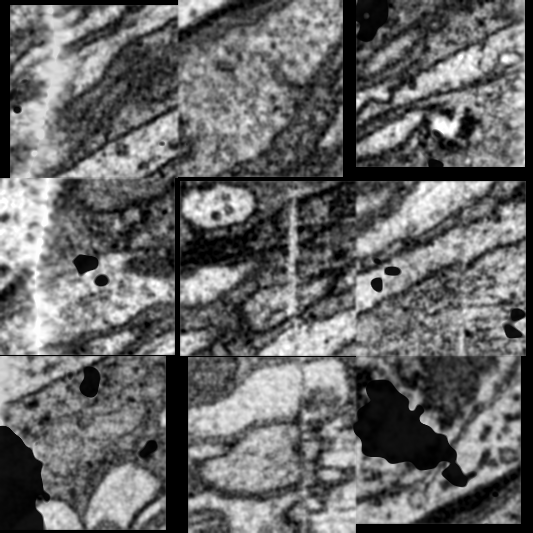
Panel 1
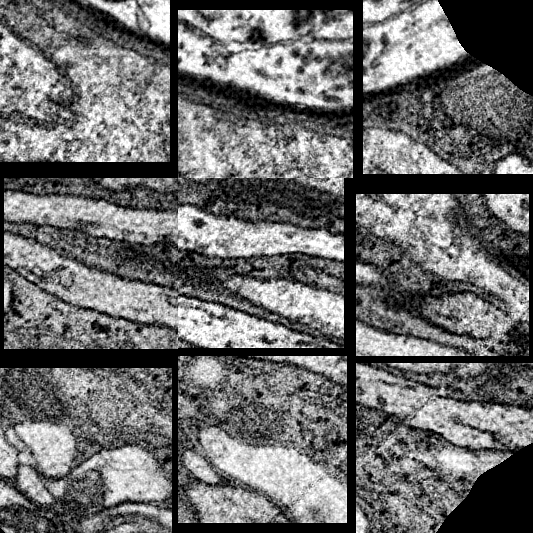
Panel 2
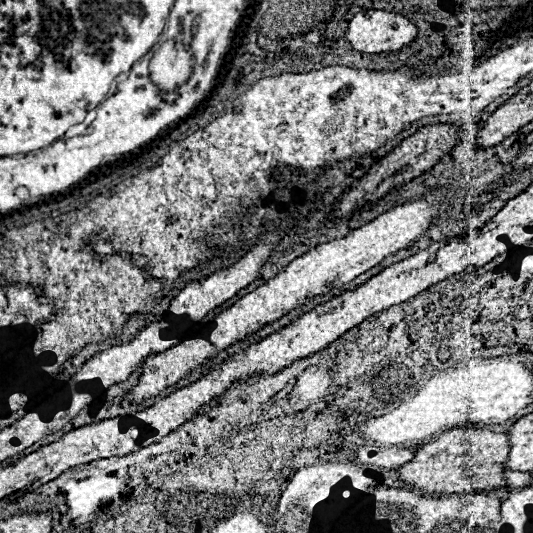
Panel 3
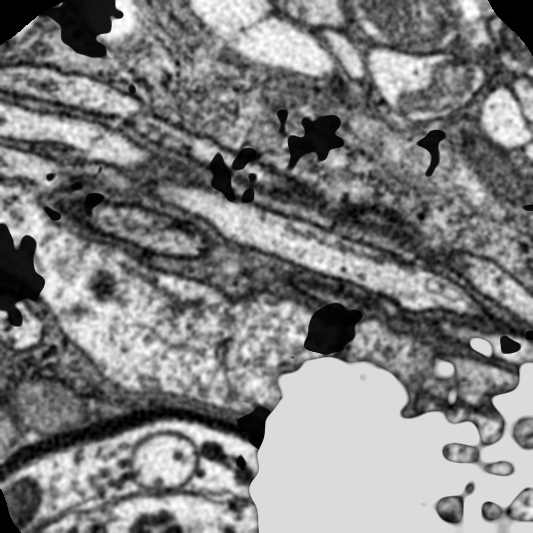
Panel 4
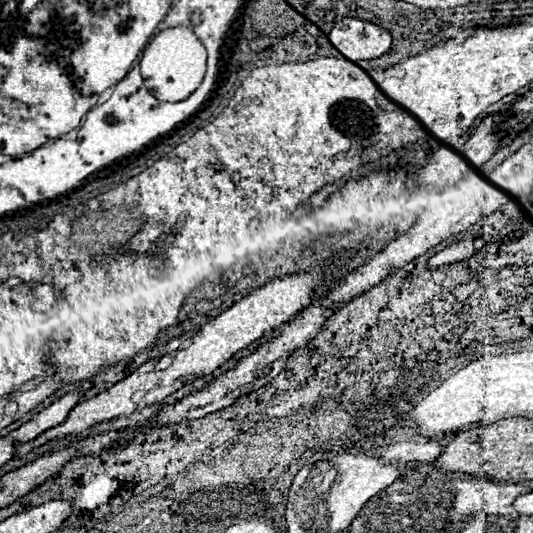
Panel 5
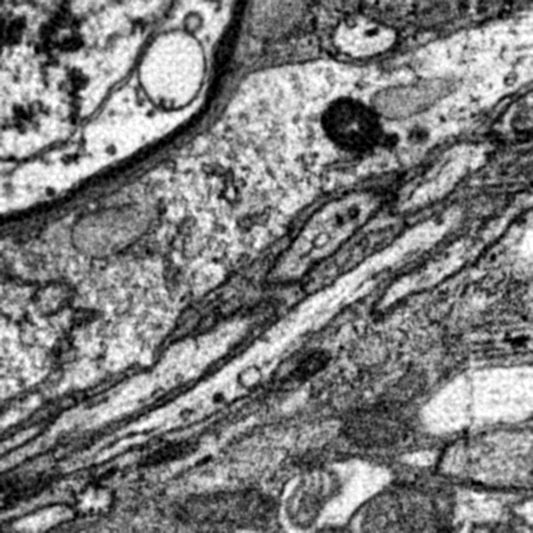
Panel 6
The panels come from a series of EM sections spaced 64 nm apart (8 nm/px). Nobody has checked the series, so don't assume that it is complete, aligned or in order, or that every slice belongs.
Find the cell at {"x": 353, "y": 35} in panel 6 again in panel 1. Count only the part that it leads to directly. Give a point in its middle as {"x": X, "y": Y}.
{"x": 221, "y": 205}

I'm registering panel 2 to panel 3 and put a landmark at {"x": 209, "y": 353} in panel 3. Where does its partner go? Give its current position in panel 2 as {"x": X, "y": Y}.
{"x": 168, "y": 279}

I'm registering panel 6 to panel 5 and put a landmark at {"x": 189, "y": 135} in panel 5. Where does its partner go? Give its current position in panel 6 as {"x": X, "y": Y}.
{"x": 187, "y": 141}

